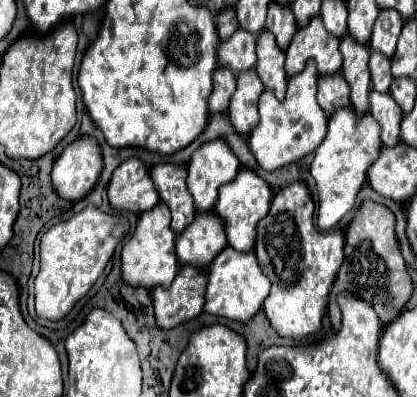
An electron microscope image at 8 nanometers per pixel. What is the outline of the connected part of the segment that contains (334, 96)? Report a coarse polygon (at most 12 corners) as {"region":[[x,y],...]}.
{"region":[[341,73],[319,79],[317,101],[325,113],[351,105]]}

